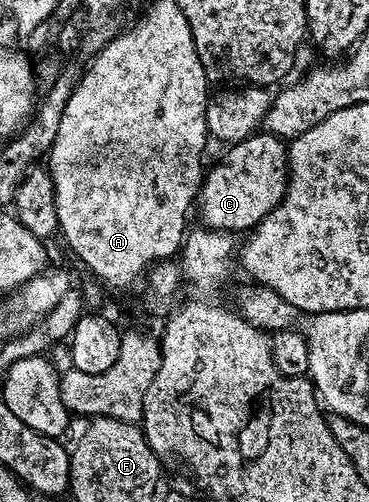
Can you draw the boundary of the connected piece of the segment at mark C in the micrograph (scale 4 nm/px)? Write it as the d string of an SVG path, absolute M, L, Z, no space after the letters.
M256 132L241 140L233 143L220 162L213 167L210 166L203 175L201 185L197 191L196 212L200 214L199 222L205 229L222 230L225 232L243 232L253 229L257 223L265 218L278 203L284 198L287 186L286 163L287 147L285 143L267 132Z

